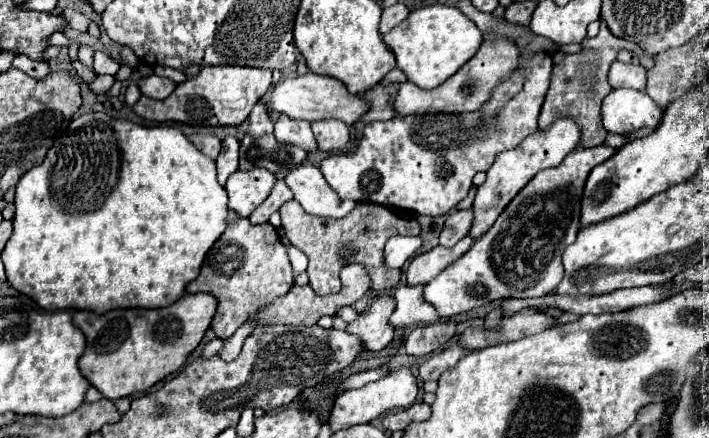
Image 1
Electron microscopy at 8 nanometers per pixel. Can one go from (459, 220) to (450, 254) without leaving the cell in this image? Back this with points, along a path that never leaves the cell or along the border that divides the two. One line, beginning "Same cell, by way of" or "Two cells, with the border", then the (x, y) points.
Two cells, with the border (439, 244), (442, 247), (453, 247), (454, 245), (456, 245), (456, 243), (460, 242), (460, 239), (463, 239), (464, 237), (467, 237), (470, 234)

